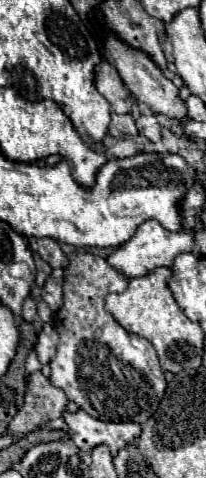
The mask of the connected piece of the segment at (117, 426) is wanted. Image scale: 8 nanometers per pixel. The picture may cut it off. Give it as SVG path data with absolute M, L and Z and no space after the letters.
M64 409L62 417L68 425L68 435L72 443L82 451L90 451L96 445L104 443L110 447L112 455L116 455L124 445L136 441L142 433L142 427L138 423L106 423L90 417L86 411L80 409L76 413Z

